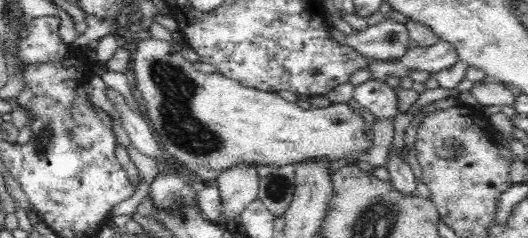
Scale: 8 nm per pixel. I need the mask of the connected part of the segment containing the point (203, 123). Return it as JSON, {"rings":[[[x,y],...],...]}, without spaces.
{"rings":[[[156,38],[141,39],[132,46],[133,75],[139,91],[139,103],[145,105],[145,117],[157,135],[164,152],[176,157],[186,173],[194,175],[204,184],[214,184],[225,170],[237,165],[295,166],[307,162],[331,162],[350,159],[348,165],[359,163],[372,146],[369,135],[363,129],[363,118],[358,110],[347,103],[332,103],[324,108],[302,109],[289,103],[276,93],[256,91],[243,87],[233,79],[215,73],[203,73],[183,58],[173,45]]]}

